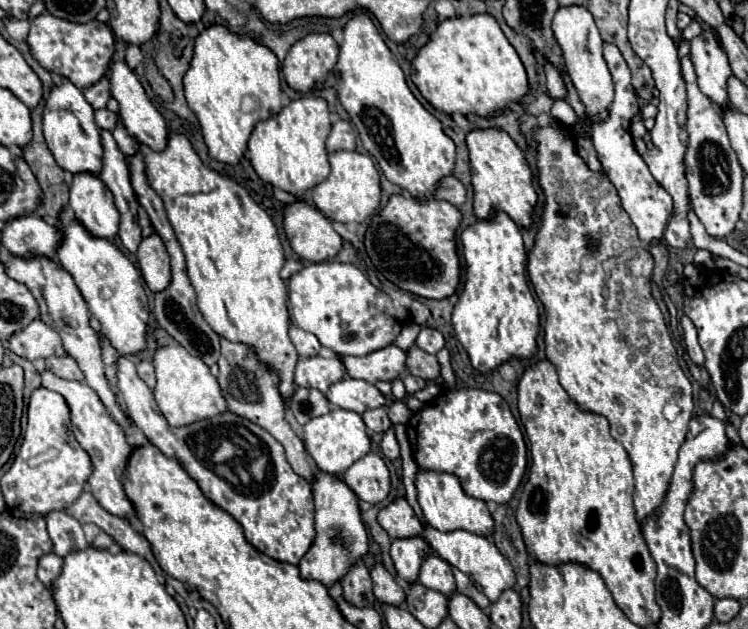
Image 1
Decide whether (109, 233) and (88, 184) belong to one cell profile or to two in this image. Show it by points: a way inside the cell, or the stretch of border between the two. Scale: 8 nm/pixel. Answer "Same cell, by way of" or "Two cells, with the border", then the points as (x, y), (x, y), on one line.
Same cell, by way of (98, 192)

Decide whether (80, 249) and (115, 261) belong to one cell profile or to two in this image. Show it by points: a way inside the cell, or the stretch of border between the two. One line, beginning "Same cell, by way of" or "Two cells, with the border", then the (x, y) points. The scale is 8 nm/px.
Same cell, by way of (93, 256)

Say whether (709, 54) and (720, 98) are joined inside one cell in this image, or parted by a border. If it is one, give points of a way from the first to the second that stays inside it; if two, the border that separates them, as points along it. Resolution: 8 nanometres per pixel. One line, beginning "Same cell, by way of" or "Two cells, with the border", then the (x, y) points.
Same cell, by way of (710, 75)

